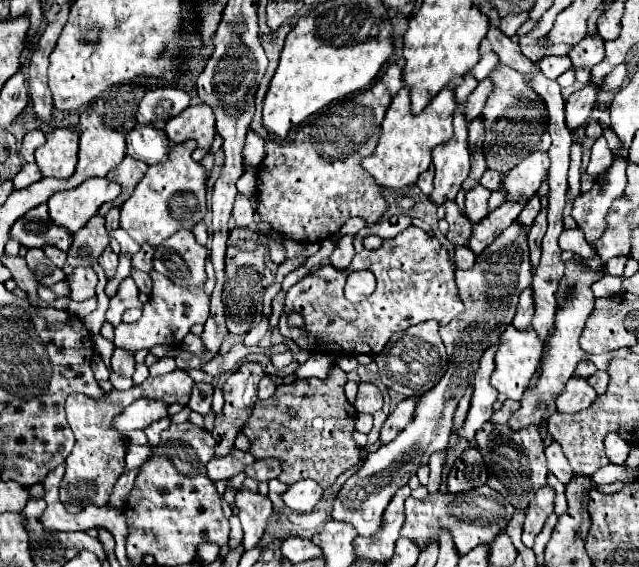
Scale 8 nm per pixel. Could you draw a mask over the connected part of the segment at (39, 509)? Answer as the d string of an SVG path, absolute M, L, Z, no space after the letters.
M30 498L28 504L26 504L26 508L22 512L26 512L26 516L30 516L30 518L38 518L45 508L46 502L42 498L38 498L38 500L36 498Z

